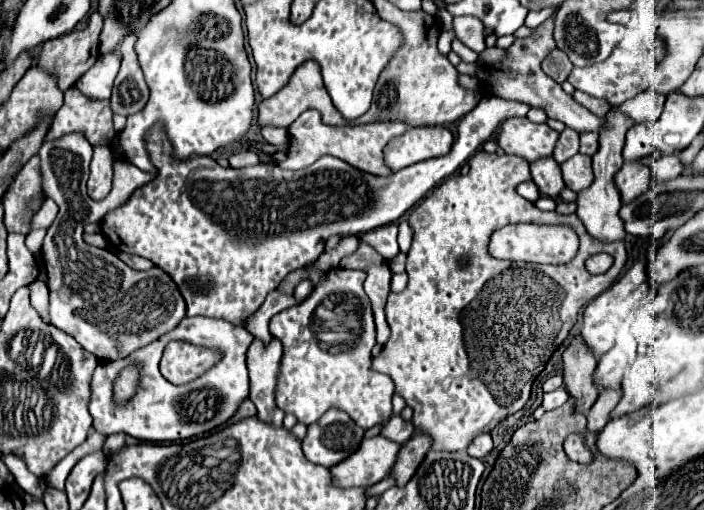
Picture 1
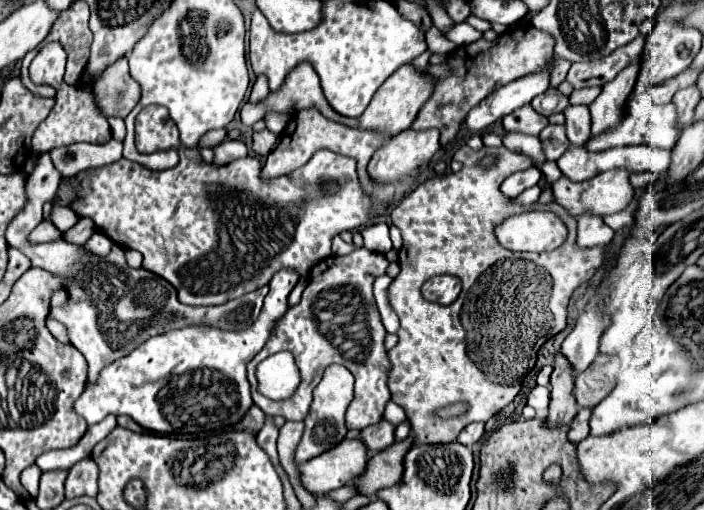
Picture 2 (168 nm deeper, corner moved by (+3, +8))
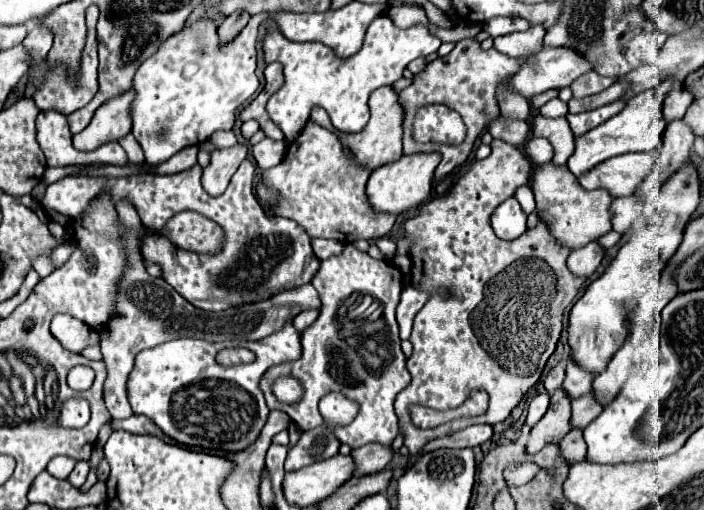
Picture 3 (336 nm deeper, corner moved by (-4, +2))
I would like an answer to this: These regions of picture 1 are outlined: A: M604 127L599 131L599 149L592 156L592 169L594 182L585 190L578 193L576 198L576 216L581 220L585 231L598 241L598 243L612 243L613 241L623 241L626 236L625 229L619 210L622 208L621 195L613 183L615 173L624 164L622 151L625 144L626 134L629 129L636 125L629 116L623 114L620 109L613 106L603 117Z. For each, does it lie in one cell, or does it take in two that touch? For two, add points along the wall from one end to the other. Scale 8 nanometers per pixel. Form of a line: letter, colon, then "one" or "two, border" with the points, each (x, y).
A: one

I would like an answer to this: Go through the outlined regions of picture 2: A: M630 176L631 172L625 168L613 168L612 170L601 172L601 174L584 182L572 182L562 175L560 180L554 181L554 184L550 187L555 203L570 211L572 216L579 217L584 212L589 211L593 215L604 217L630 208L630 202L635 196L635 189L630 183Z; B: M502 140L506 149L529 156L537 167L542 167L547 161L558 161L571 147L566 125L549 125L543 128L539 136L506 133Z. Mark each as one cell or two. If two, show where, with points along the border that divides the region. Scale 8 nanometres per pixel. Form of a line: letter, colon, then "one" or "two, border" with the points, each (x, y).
A: one
B: two, border (539, 136), (542, 144), (542, 153), (547, 160)

